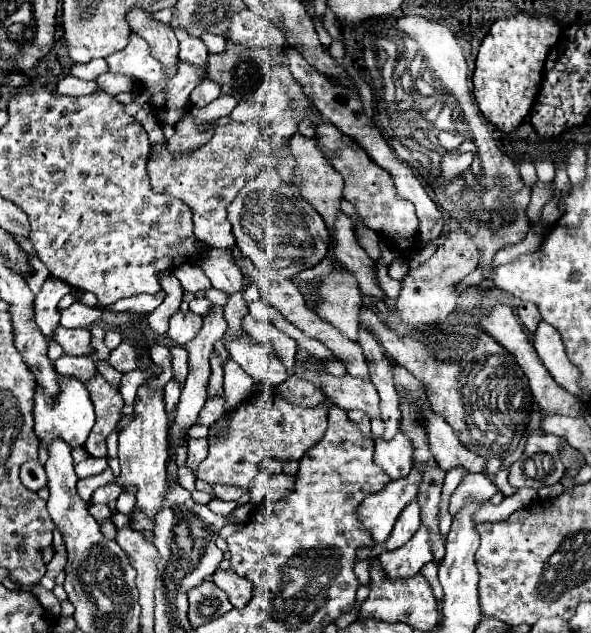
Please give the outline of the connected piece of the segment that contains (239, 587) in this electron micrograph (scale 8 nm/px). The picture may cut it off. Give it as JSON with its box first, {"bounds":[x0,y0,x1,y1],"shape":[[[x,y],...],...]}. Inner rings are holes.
{"bounds":[213,569,253,607],"shape":[[[217,569],[213,573],[213,583],[217,587],[221,587],[229,595],[229,601],[233,603],[233,607],[243,607],[251,599],[253,583],[243,579],[243,577],[239,577],[239,575],[235,575],[233,571],[221,571],[221,569]]]}

